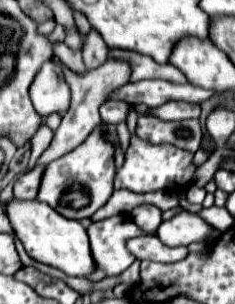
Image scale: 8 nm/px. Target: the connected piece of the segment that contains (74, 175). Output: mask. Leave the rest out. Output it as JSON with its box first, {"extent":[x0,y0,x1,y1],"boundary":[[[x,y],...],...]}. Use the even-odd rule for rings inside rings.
{"extent":[36,124,116,220],"boundary":[[[106,124],[96,126],[96,132],[90,134],[80,146],[76,146],[72,152],[64,154],[62,158],[58,158],[46,166],[36,200],[46,202],[48,206],[52,206],[56,212],[60,212],[66,218],[72,218],[72,220],[90,218],[112,196],[112,190],[114,190],[112,180],[116,174],[114,152],[116,152],[116,148],[108,140]]]}

